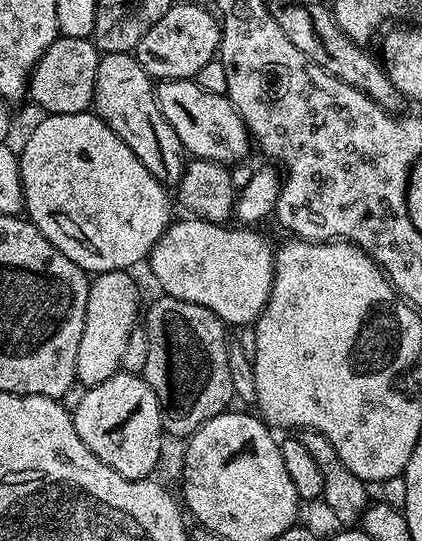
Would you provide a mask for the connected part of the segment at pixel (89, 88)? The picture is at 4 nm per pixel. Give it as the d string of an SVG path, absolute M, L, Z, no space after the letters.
M60 36L36 62L29 81L29 96L47 114L77 114L88 111L95 99L95 79L100 55L100 50L90 39Z

